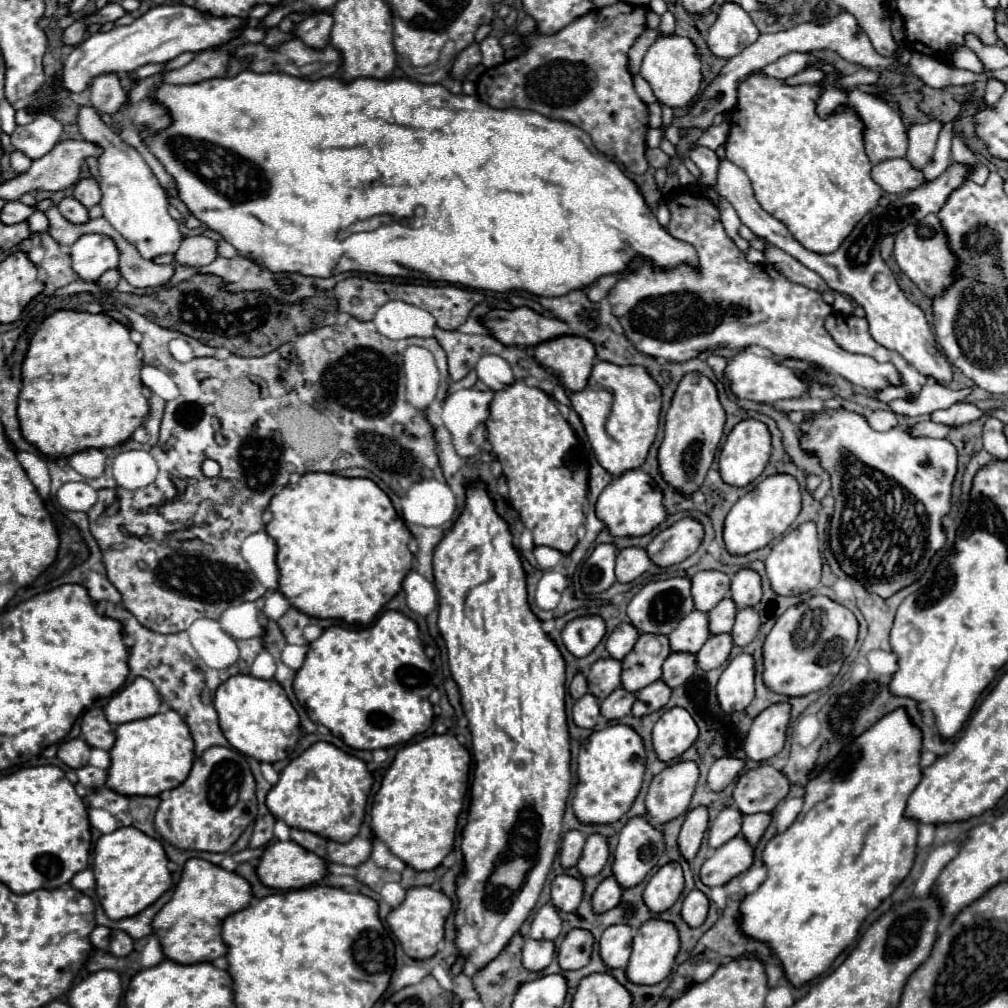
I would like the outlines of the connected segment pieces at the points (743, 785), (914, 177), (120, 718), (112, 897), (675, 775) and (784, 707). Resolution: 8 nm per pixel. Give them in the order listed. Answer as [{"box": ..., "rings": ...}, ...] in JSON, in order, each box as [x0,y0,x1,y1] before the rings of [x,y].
[{"box":[733,764,789,814],"rings":[[[763,764],[739,776],[733,798],[743,814],[773,812],[773,808],[787,796],[789,786],[789,778],[781,770]]]},{"box":[873,158,927,194],"rings":[[[893,158],[873,166],[873,180],[889,194],[905,194],[927,184],[921,168],[915,168],[905,158]]]},{"box":[105,678,161,726],"rings":[[[137,678],[111,698],[111,702],[105,708],[105,716],[111,724],[119,726],[125,722],[153,716],[159,712],[159,706],[161,696],[155,690],[155,686],[151,686],[147,678]]]},{"box":[93,826,171,920],"rings":[[[123,826],[111,834],[103,834],[95,844],[93,872],[97,880],[97,896],[105,914],[111,920],[131,918],[161,898],[171,888],[167,862],[169,860],[161,842],[141,830]]]},{"box":[647,762,699,826],"rings":[[[677,762],[659,772],[647,792],[647,820],[655,826],[665,824],[687,812],[699,780],[699,768],[695,762]]]},{"box":[745,702,791,760],"rings":[[[787,702],[765,708],[753,722],[747,738],[745,752],[751,760],[769,760],[785,746],[785,732],[791,718],[791,706]]]}]

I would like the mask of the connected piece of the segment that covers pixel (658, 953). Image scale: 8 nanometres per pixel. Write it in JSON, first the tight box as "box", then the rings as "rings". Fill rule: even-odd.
{"box":[627,918,681,984],"rings":[[[651,918],[647,920],[635,934],[633,938],[633,952],[627,964],[627,978],[635,984],[657,984],[663,978],[667,978],[673,970],[675,956],[681,948],[679,940],[679,930],[673,922],[661,920],[661,918]]]}

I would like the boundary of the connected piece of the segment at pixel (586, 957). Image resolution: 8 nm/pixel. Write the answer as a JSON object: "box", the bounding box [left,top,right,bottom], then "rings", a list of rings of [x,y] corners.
{"box":[559,928,595,970],"rings":[[[573,928],[559,948],[559,964],[563,970],[577,970],[589,964],[595,936],[585,928]]]}

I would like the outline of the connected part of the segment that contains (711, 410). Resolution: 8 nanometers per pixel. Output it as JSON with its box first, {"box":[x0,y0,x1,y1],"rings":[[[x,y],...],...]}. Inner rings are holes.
{"box":[659,374,727,494],"rings":[[[685,374],[679,382],[673,402],[665,416],[665,438],[659,448],[659,470],[665,482],[673,484],[683,494],[693,494],[711,468],[717,446],[723,436],[727,414],[719,402],[717,386],[701,374]]]}

